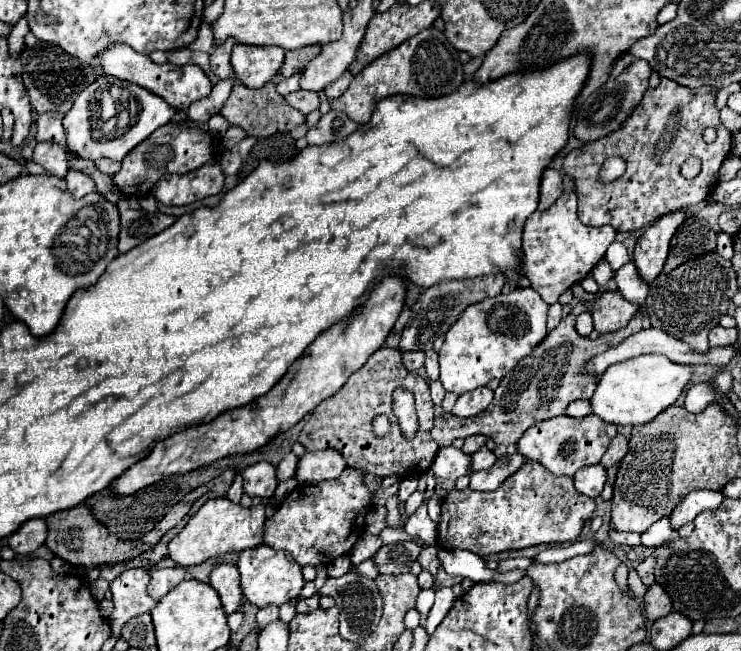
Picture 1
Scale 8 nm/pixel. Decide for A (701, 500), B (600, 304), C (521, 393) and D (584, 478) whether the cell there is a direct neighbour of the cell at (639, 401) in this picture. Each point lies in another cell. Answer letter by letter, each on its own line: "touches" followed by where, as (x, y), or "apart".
A: apart
B: apart
C: touches (594, 388)
D: apart

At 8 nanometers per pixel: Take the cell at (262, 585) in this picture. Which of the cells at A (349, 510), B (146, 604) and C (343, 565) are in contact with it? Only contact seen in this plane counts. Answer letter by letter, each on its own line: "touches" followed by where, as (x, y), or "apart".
A: touches (284, 550)
B: apart
C: apart

